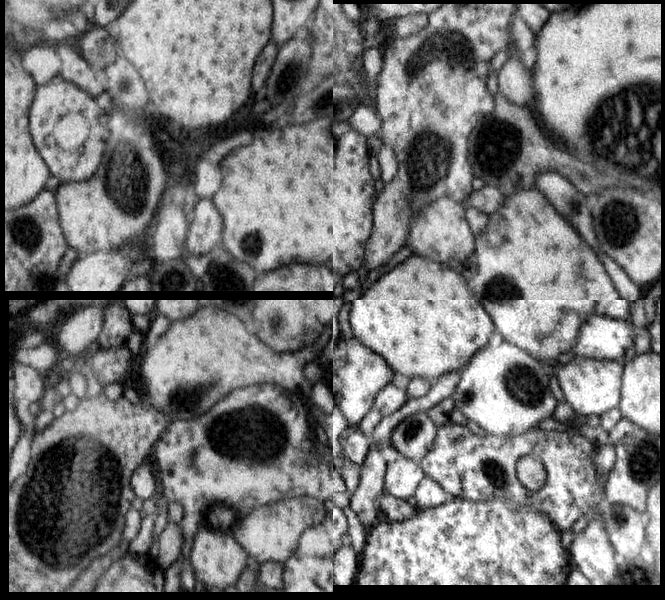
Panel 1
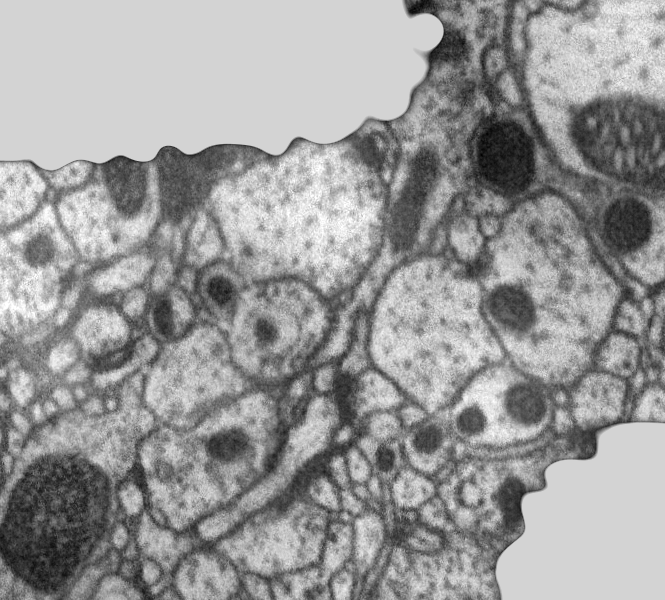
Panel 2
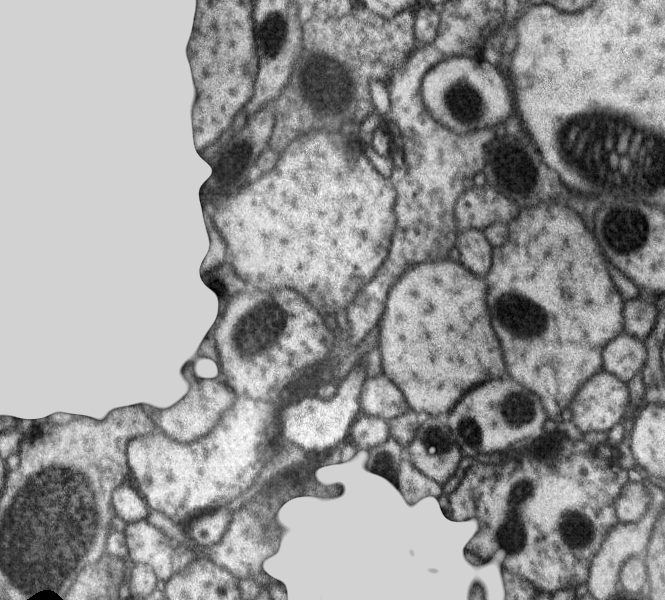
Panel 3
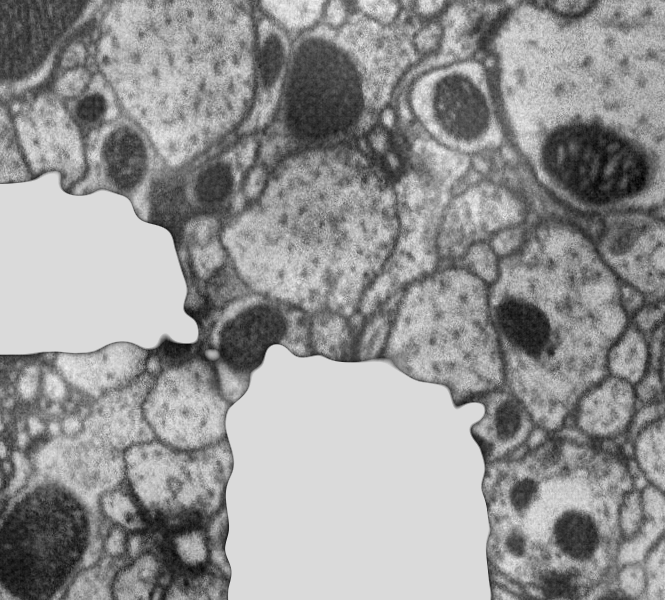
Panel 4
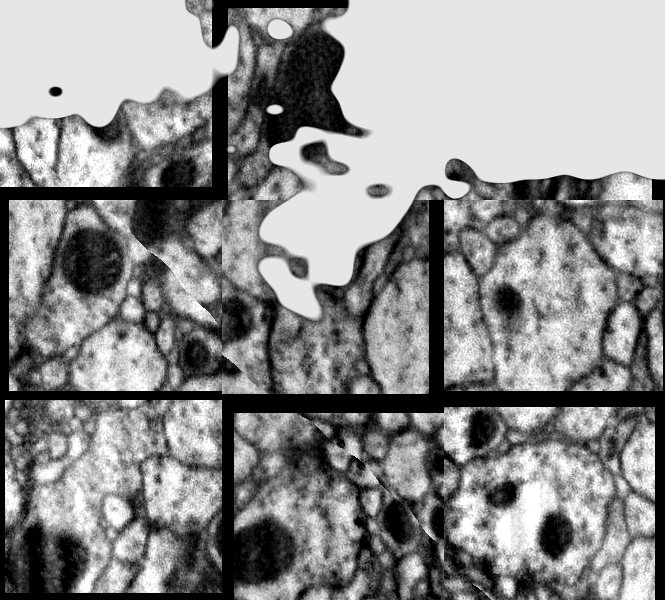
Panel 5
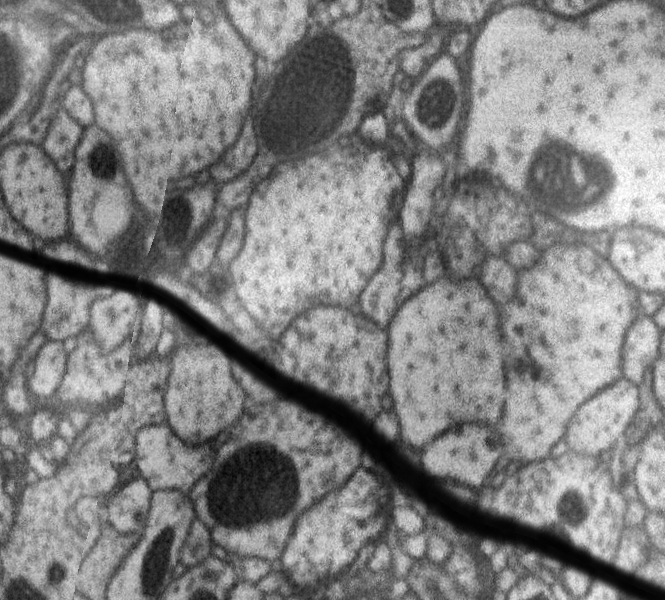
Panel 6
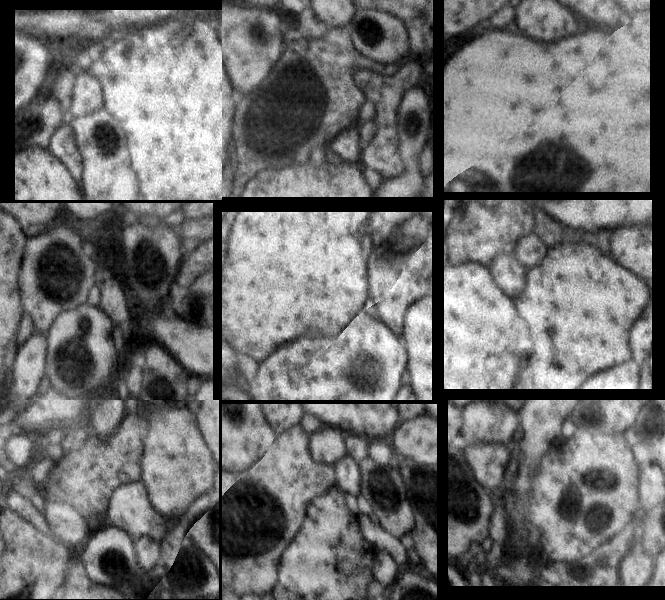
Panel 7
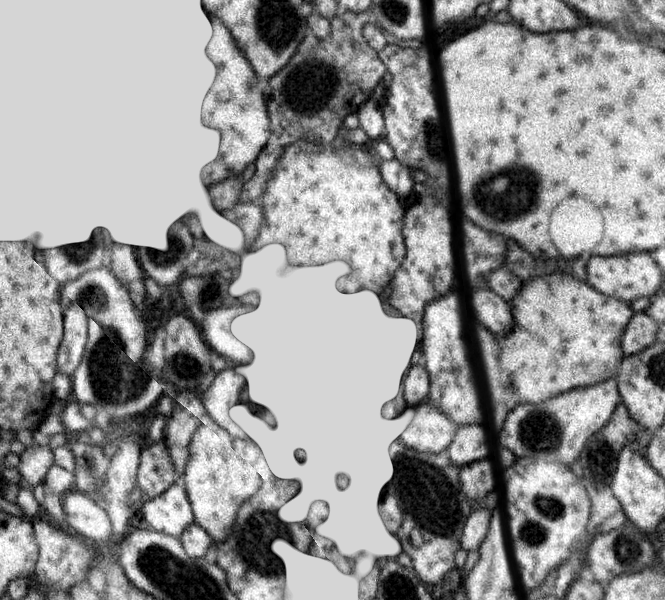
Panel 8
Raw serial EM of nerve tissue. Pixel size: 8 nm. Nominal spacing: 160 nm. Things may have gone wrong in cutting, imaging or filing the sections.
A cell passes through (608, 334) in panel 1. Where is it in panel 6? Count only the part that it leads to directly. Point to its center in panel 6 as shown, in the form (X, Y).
(644, 349)

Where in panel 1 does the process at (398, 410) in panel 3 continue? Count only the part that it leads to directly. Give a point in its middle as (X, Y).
(350, 377)

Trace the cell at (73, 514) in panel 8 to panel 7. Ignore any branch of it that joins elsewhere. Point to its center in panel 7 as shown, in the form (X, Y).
(67, 525)

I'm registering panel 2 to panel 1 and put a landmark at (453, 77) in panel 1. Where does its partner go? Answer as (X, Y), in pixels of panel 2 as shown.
(458, 73)

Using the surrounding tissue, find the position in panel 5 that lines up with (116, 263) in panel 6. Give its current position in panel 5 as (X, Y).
(128, 206)

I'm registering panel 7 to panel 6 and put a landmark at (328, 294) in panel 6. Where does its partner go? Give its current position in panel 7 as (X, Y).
(309, 319)

